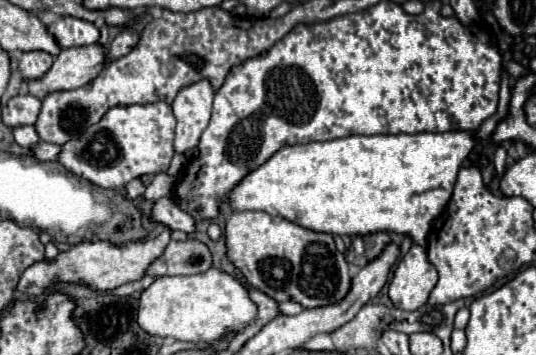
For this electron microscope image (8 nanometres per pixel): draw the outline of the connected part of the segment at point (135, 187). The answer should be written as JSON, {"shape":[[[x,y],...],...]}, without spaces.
{"shape":[[[131,180],[127,186],[125,186],[125,198],[127,200],[137,200],[141,196],[141,192],[145,190],[145,186],[141,184],[141,180]]]}

